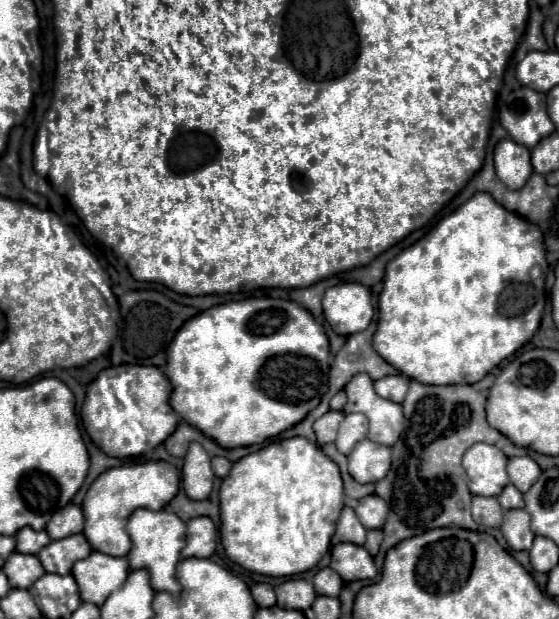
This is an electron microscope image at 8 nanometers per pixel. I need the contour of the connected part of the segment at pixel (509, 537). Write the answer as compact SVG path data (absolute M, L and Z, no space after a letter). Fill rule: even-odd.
M511 510L511 512L503 514L501 532L511 550L529 550L531 548L535 534L531 532L529 524L531 524L531 516L527 516L525 510Z

